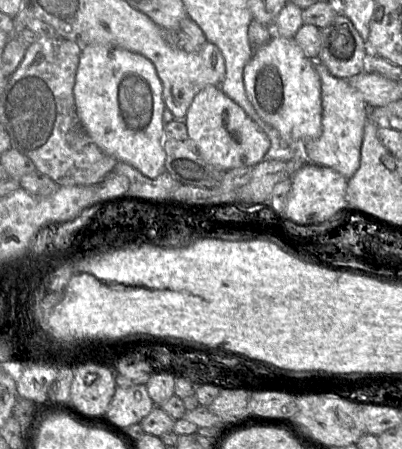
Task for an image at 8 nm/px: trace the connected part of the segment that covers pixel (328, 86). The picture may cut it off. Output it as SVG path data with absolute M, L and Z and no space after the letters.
M315 62L319 75L322 102L322 131L320 136L303 146L300 159L286 162L312 163L329 167L350 179L360 166L364 126L368 118L368 105L351 81L333 76L324 65Z

